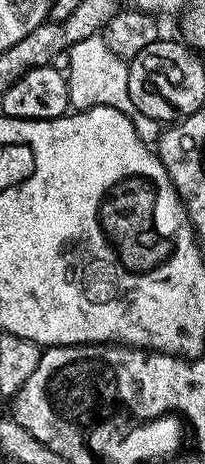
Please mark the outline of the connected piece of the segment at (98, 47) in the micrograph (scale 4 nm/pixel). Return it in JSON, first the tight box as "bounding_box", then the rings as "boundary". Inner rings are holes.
{"bounding_box":[65,33,163,140],"boundary":[[[98,33],[91,37],[83,37],[83,41],[69,48],[68,59],[69,71],[67,70],[65,80],[67,81],[69,105],[73,111],[86,111],[92,107],[119,109],[119,113],[132,118],[141,139],[156,140],[163,130],[162,124],[135,109],[135,101],[131,101],[131,93],[127,93],[129,64],[115,53],[111,53],[111,49],[107,49],[104,34]]]}

